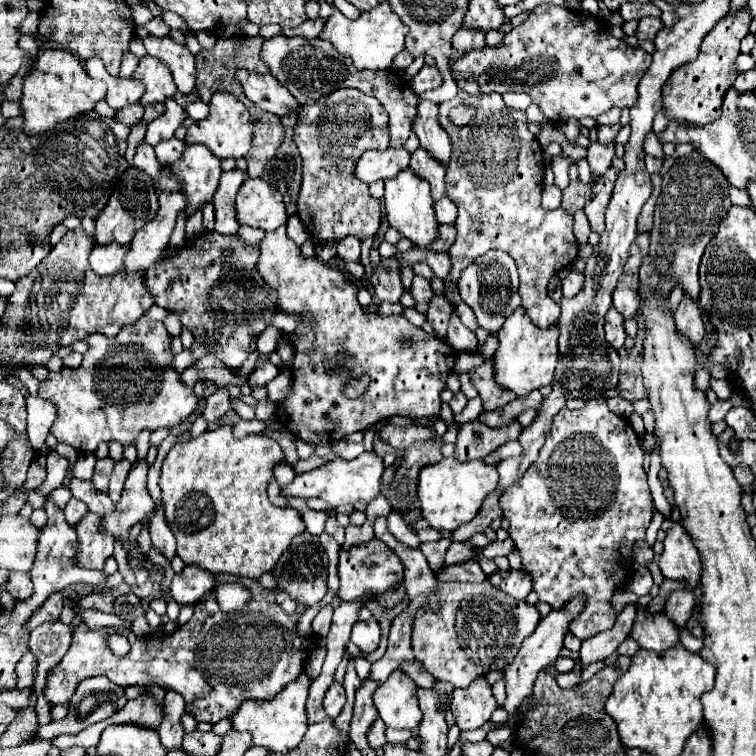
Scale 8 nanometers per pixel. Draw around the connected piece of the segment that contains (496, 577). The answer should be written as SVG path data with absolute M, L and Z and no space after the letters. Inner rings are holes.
M514 568L496 570L490 576L490 580L494 586L502 588L506 594L510 594L516 600L524 600L532 590L532 576L524 568L520 568L520 570L514 570Z

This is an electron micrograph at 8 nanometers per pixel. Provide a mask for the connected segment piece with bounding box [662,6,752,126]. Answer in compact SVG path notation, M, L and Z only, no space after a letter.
M744 6L742 10L736 10L734 14L724 16L702 40L700 52L696 60L690 64L684 64L670 76L670 80L664 84L664 106L668 120L688 120L690 124L708 124L714 122L720 116L720 104L724 92L734 84L736 80L736 58L740 54L740 40L748 34L748 26L752 22L750 8Z

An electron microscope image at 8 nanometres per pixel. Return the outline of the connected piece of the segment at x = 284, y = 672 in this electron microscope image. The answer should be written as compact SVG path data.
M222 574L218 582L240 582L250 588L252 598L246 608L234 614L224 614L218 608L214 592L208 592L196 604L192 620L178 626L174 634L148 636L148 640L126 634L130 642L130 652L126 656L116 656L106 644L108 636L116 632L114 628L90 630L82 622L72 634L70 650L48 674L48 700L52 704L68 702L80 680L90 676L108 676L118 686L158 684L164 690L174 690L186 700L186 712L190 712L198 722L212 724L234 716L246 700L272 700L286 684L300 676L304 660L314 646L312 638L300 638L296 634L296 620L306 608L300 604L298 614L284 614L276 604L274 592L262 588L250 578L230 578Z

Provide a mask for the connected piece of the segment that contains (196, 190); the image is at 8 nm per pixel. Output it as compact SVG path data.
M188 144L182 158L172 164L176 176L182 180L182 190L188 196L186 216L190 216L202 202L208 202L220 182L220 160L202 144Z

